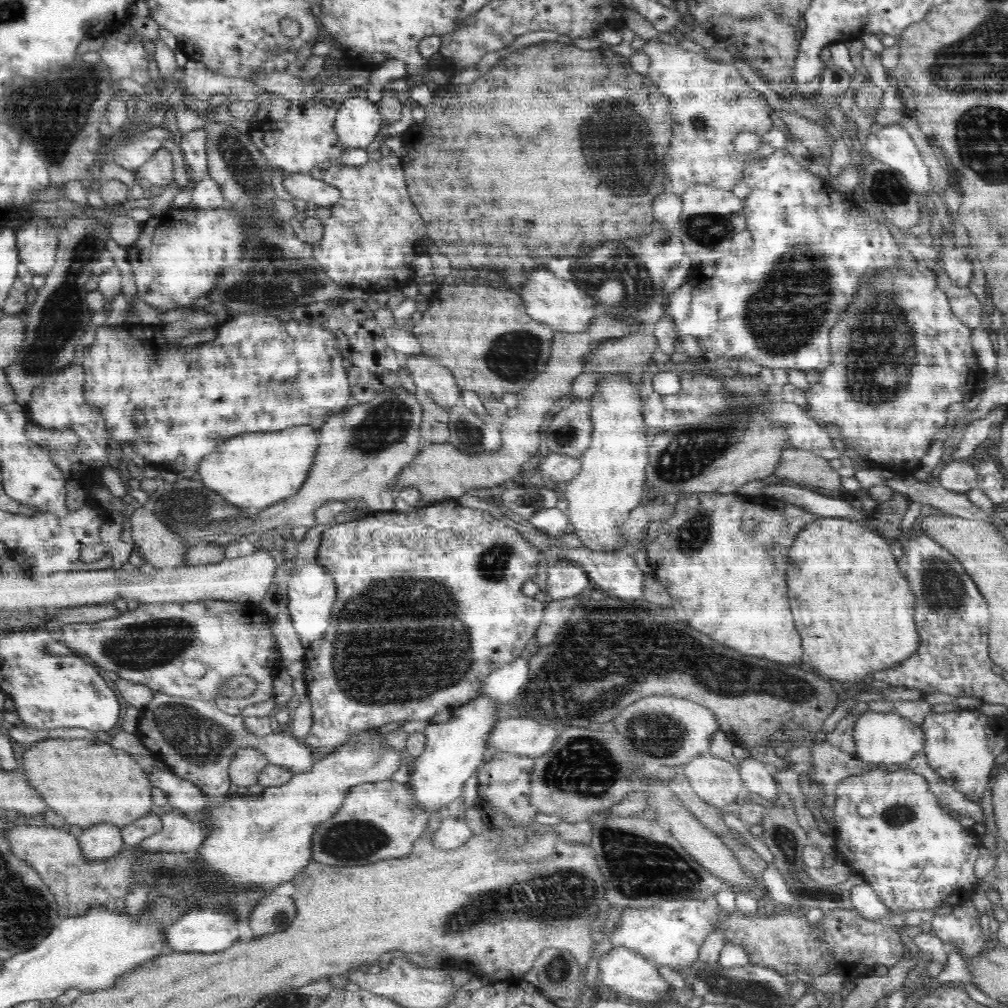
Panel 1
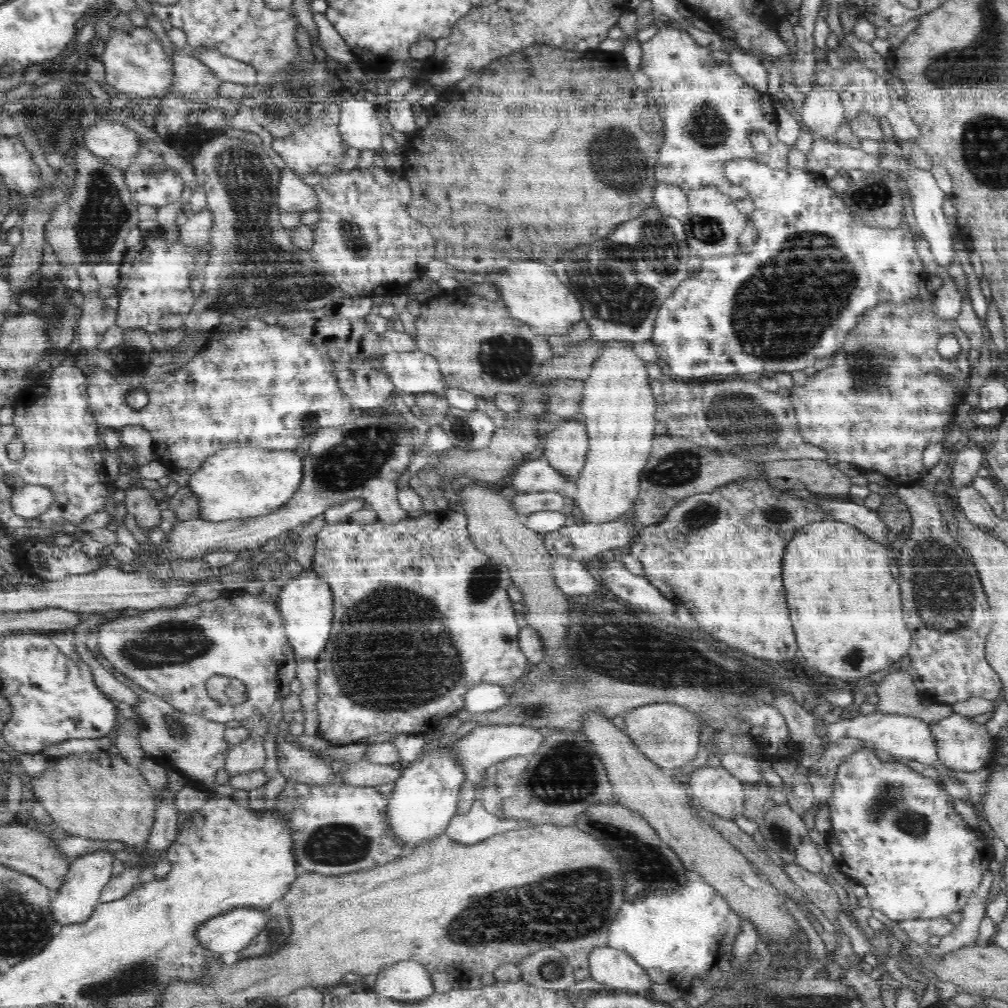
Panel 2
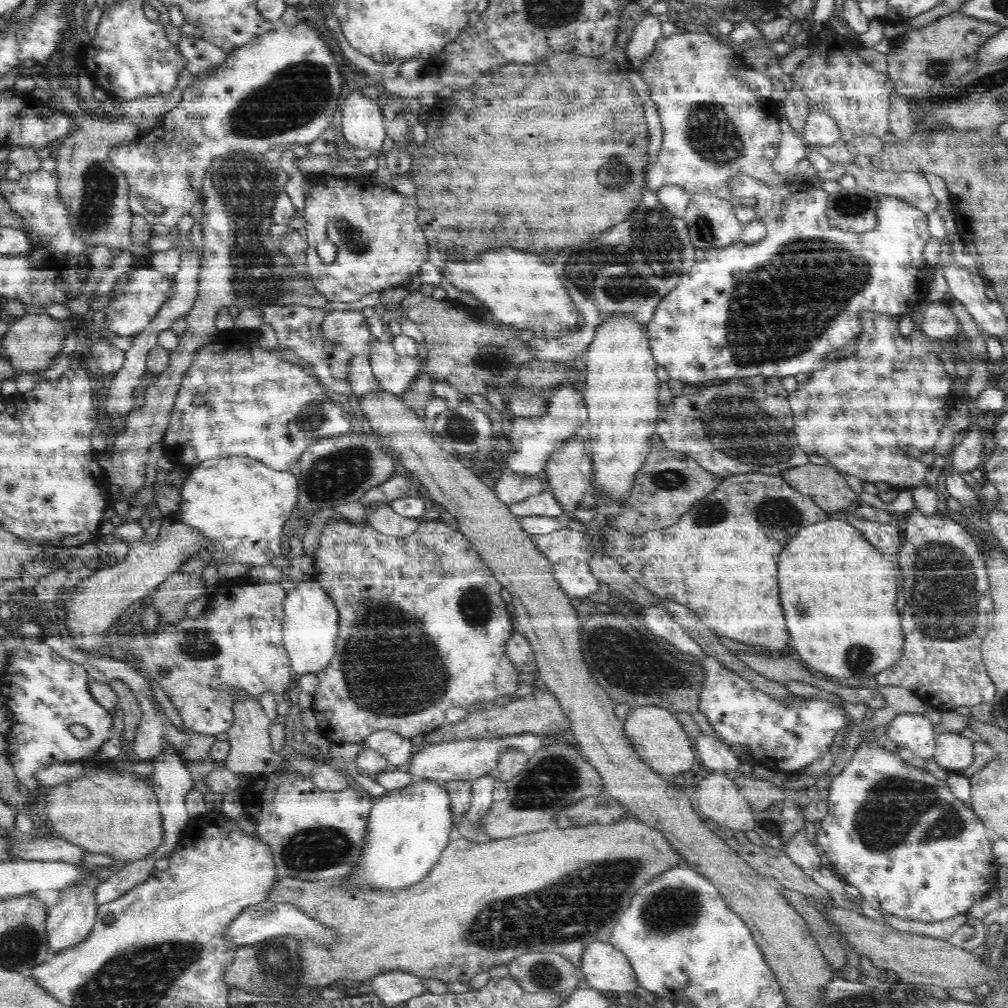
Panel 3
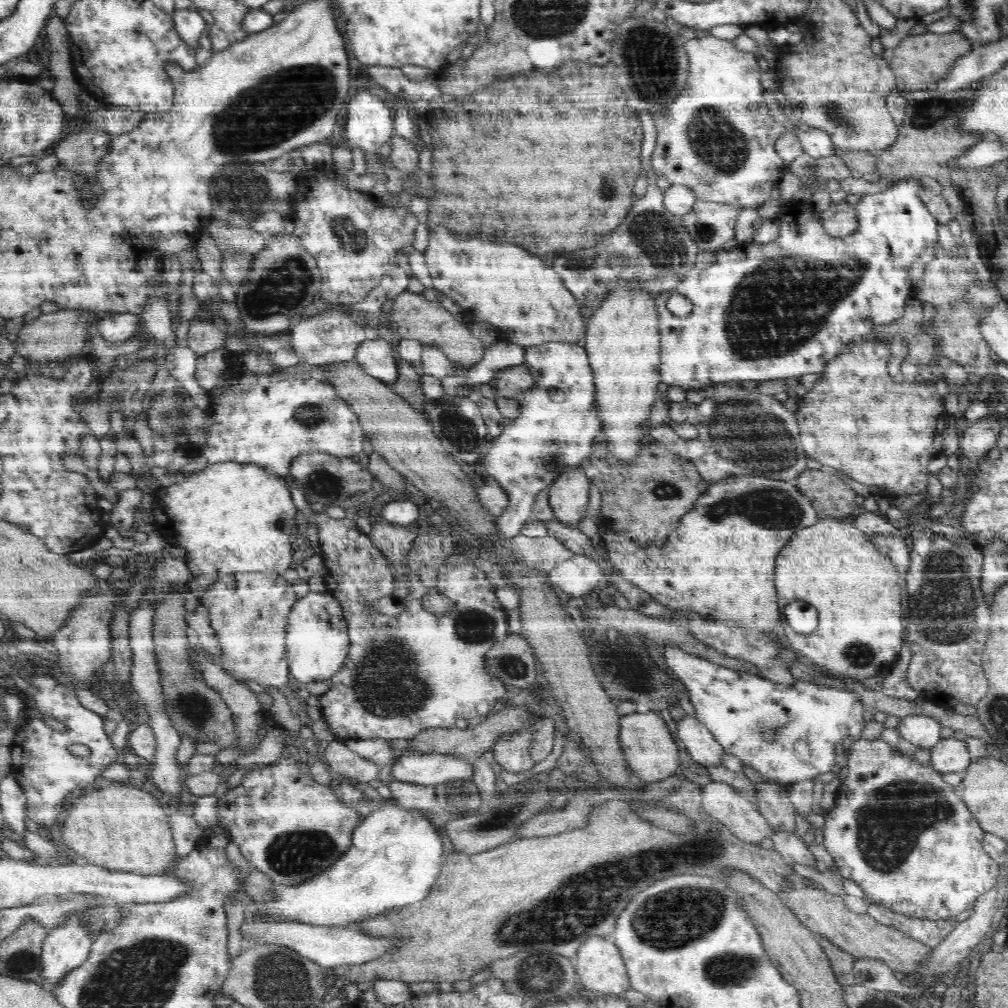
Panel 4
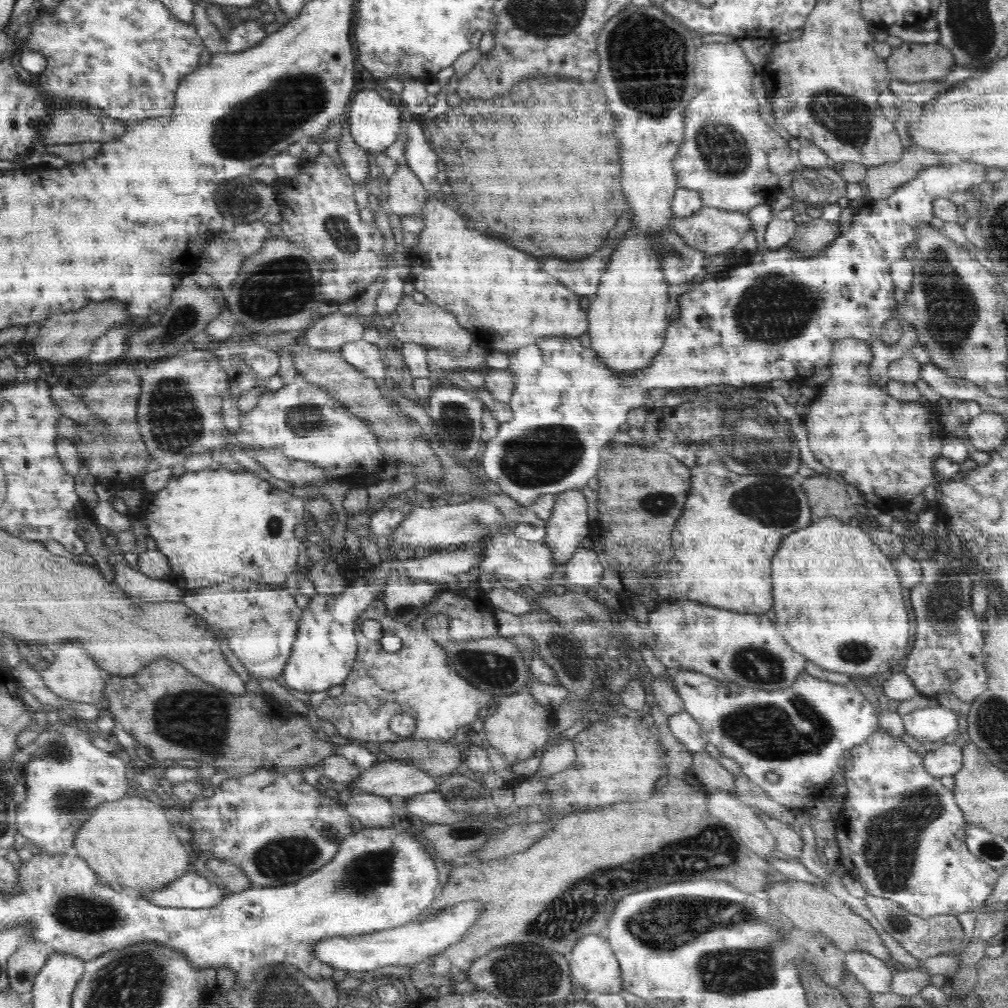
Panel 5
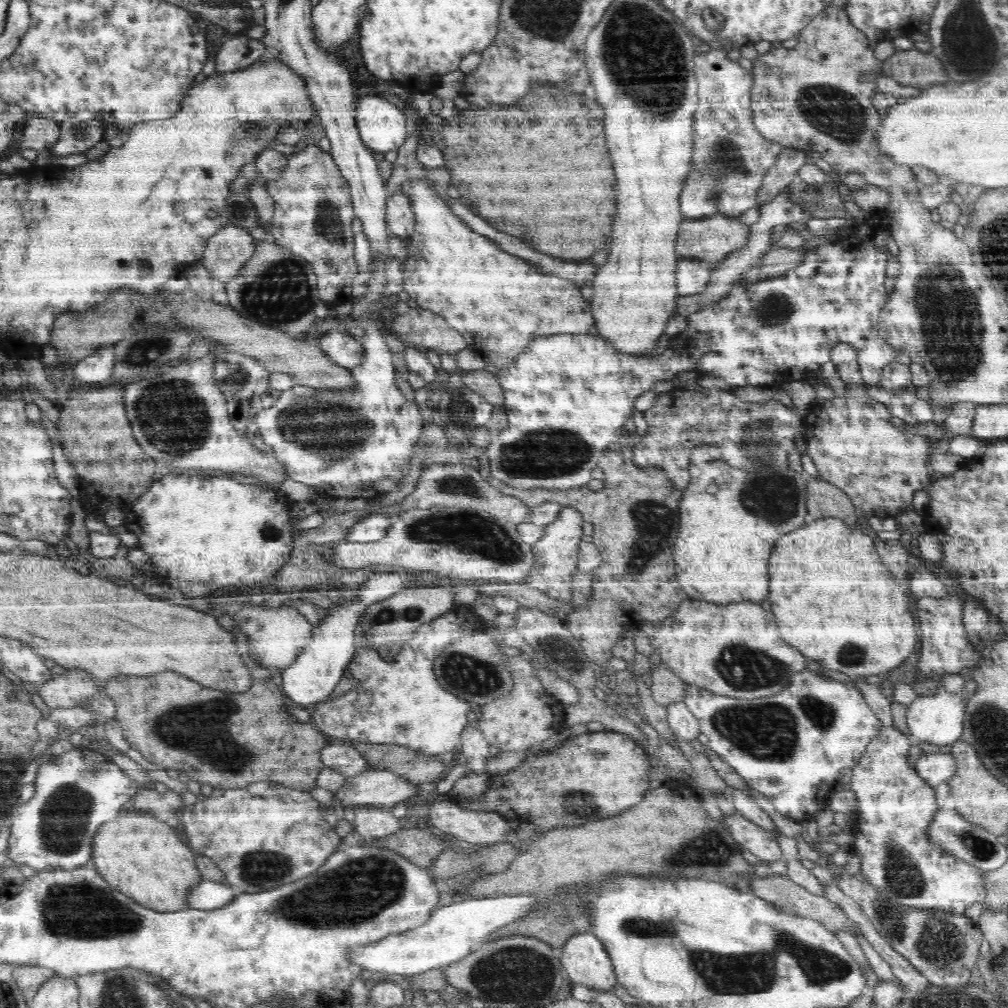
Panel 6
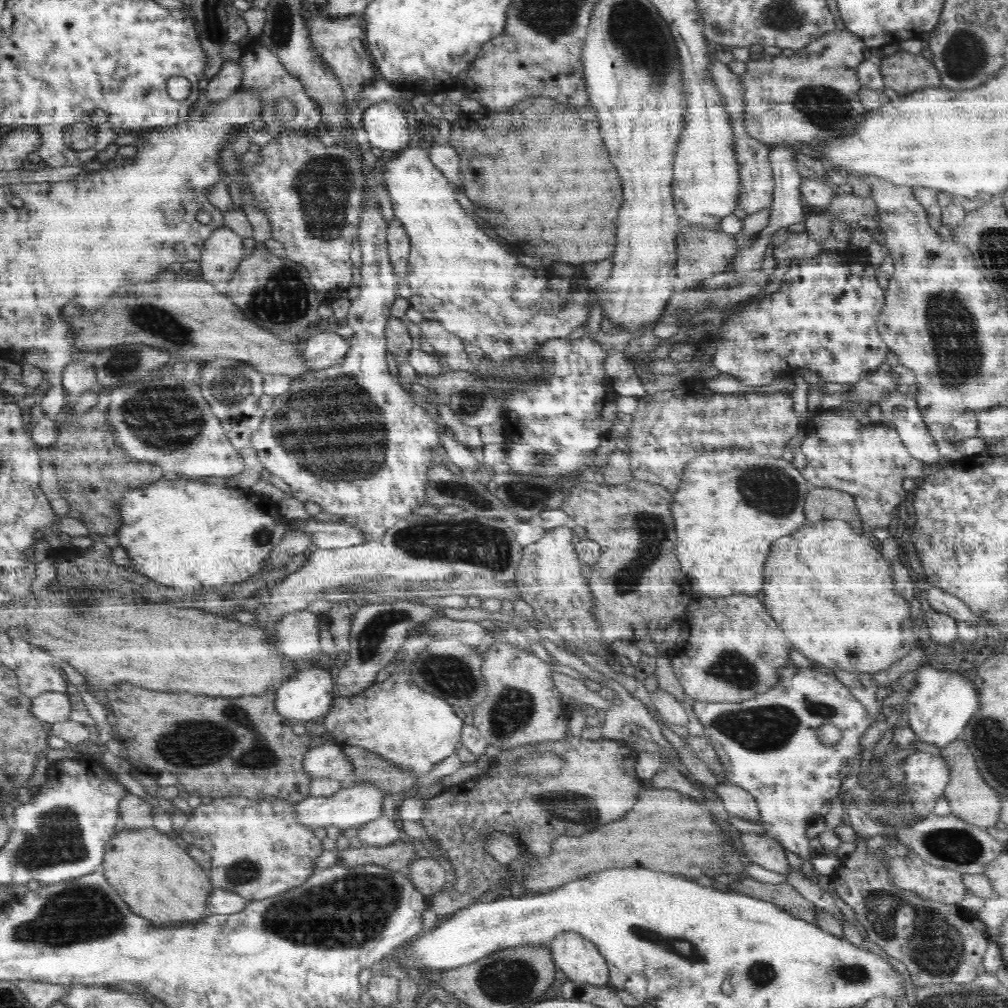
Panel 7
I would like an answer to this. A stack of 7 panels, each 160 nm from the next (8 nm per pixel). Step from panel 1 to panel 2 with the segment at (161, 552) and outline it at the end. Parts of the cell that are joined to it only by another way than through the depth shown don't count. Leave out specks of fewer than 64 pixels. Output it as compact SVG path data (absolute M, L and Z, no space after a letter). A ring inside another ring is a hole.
M130 486L130 489L125 491L123 501L128 514L135 517L138 526L159 527L162 521L160 510L156 510L156 506L150 504L150 494L145 488Z

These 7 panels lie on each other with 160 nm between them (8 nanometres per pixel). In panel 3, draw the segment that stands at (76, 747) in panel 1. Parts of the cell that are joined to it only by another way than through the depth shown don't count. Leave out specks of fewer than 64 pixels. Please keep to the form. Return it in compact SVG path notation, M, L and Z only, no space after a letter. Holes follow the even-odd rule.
M99 758L90 760L90 764L99 764L100 768L91 770L84 776L75 779L70 784L60 784L50 789L45 796L45 811L52 822L52 831L88 853L108 855L123 864L132 860L142 860L158 851L164 841L162 816L159 800L149 782L138 780L130 769L118 771L113 765L105 764Z

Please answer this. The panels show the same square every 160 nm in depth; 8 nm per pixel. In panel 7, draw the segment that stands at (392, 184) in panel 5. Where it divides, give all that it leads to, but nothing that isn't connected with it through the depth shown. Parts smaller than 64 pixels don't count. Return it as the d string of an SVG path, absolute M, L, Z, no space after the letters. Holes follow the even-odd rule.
M394 218L387 226L388 257L392 263L397 278L406 278L408 258L411 250L410 238L404 229L404 224Z

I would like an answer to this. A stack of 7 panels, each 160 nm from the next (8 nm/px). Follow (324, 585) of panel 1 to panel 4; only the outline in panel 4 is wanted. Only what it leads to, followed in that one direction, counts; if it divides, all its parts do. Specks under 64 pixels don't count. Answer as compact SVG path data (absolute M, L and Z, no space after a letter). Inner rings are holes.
M312 592L296 600L286 622L286 656L289 673L296 680L308 682L328 681L342 670L348 658L348 627L342 605L330 592Z

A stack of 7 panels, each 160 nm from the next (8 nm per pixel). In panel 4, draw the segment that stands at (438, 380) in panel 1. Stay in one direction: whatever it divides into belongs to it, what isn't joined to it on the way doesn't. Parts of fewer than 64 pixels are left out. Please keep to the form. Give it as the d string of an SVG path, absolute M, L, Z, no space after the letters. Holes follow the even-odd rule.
M382 339L361 342L356 349L356 363L366 374L384 381L393 383L397 377L396 361L389 342Z

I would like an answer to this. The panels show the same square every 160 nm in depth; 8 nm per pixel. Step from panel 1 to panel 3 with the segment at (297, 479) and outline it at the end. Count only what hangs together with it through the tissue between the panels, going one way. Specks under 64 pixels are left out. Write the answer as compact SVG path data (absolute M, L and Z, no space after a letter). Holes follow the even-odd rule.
M228 456L222 462L206 460L189 470L186 482L182 483L179 491L180 520L209 538L211 543L205 546L203 556L210 559L210 564L240 562L254 568L270 565L274 558L282 557L282 543L285 539L282 527L290 518L292 510L298 506L299 483L290 470L274 470L249 456Z

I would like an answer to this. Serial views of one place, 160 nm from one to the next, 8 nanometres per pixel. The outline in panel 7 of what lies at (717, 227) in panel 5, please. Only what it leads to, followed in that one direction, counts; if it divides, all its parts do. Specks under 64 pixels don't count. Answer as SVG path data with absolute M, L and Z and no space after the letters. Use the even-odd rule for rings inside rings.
M683 224L683 231L679 239L677 254L677 277L688 283L686 289L696 289L699 282L711 278L716 273L729 270L729 265L738 254L735 236L724 233L719 227L714 229L698 229Z

